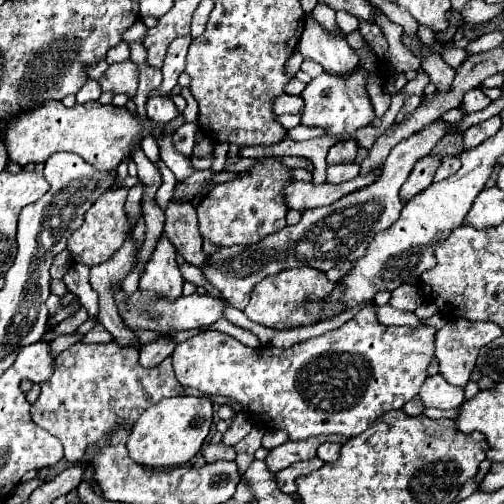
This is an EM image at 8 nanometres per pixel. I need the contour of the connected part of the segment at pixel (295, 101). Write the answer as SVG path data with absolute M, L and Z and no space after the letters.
M281 94L275 100L275 114L301 114L303 112L303 98Z

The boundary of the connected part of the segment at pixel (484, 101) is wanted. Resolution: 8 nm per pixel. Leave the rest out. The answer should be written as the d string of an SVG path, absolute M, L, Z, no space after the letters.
M479 88L469 90L463 97L463 110L466 114L470 114L487 107L491 103L491 99L487 97Z

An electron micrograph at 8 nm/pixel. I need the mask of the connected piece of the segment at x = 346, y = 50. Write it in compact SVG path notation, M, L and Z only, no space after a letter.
M315 18L305 20L305 32L297 50L305 60L315 60L333 74L347 74L347 70L353 70L359 60L341 30L329 32Z

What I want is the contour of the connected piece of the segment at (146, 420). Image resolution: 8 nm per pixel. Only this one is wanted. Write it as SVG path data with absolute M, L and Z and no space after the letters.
M173 396L163 398L159 404L147 408L127 438L129 456L143 466L153 468L175 468L187 464L201 450L203 440L209 434L213 422L213 402L197 396Z

